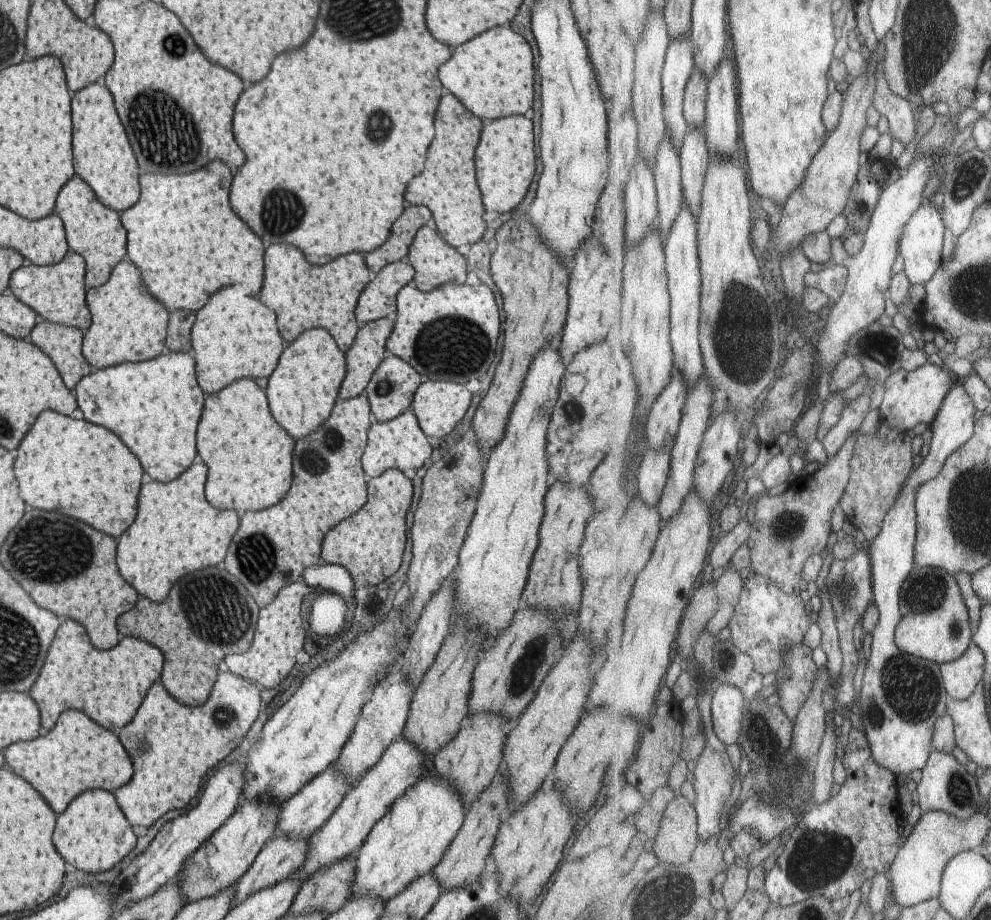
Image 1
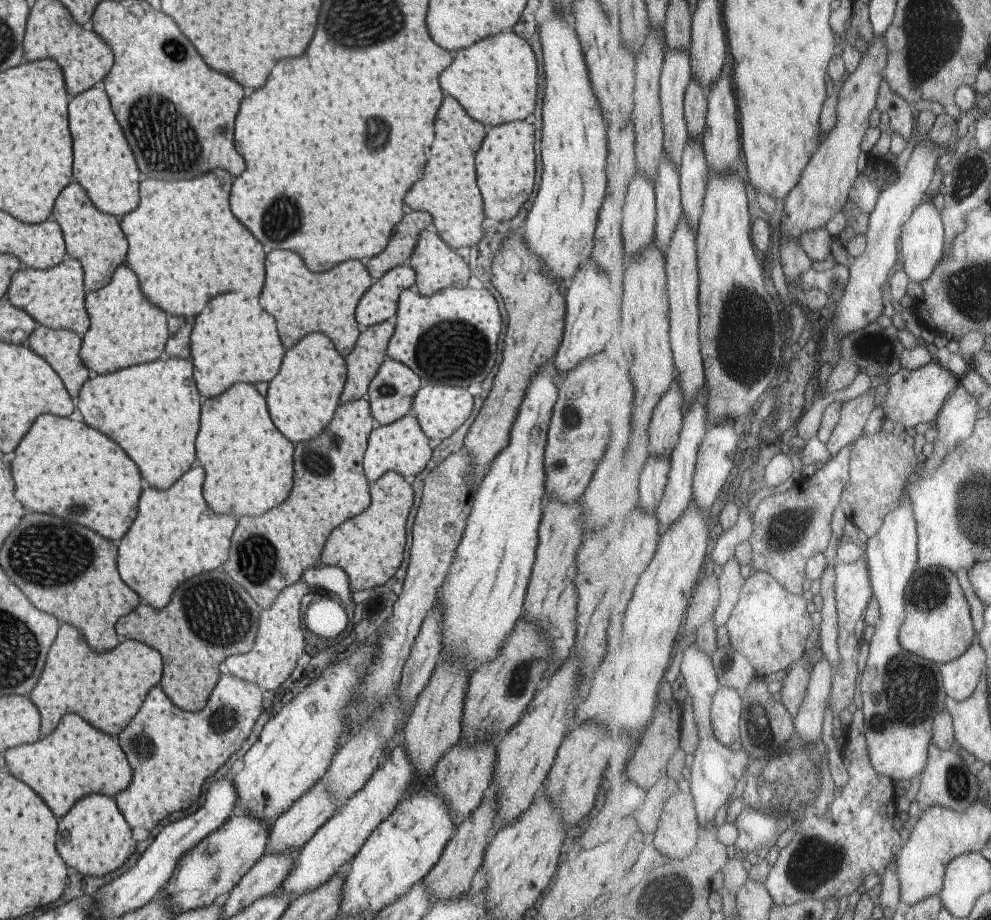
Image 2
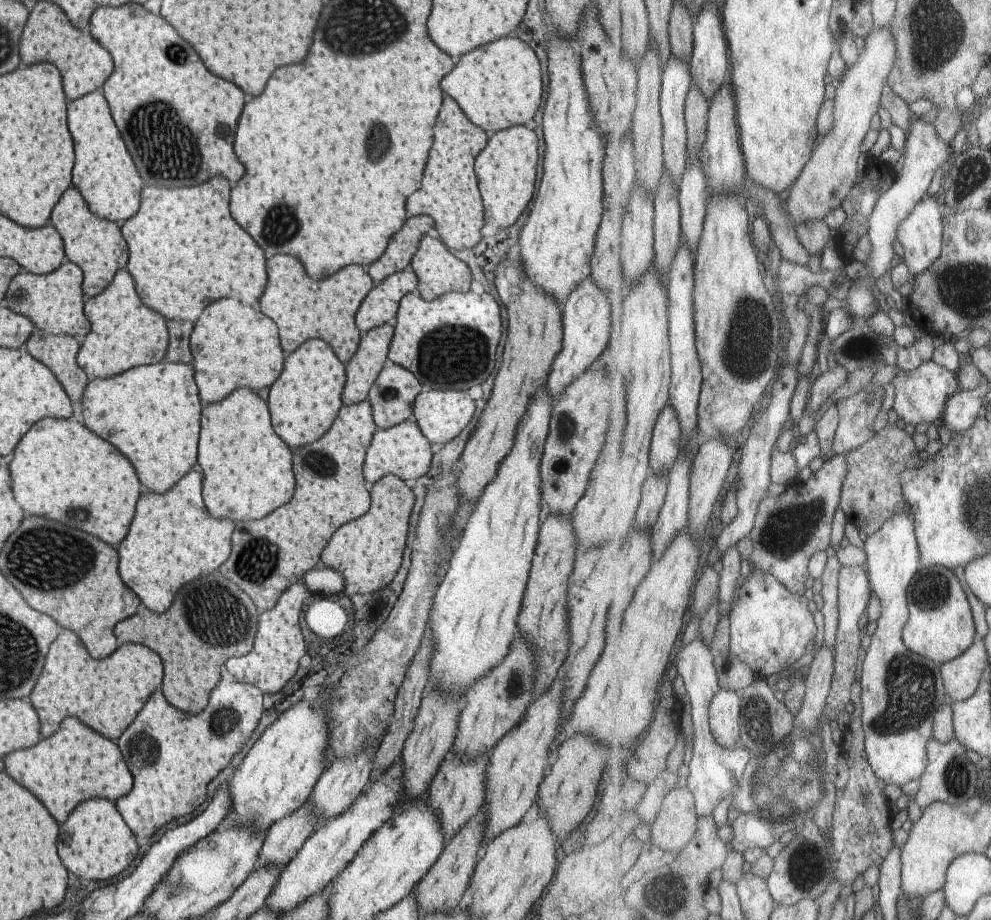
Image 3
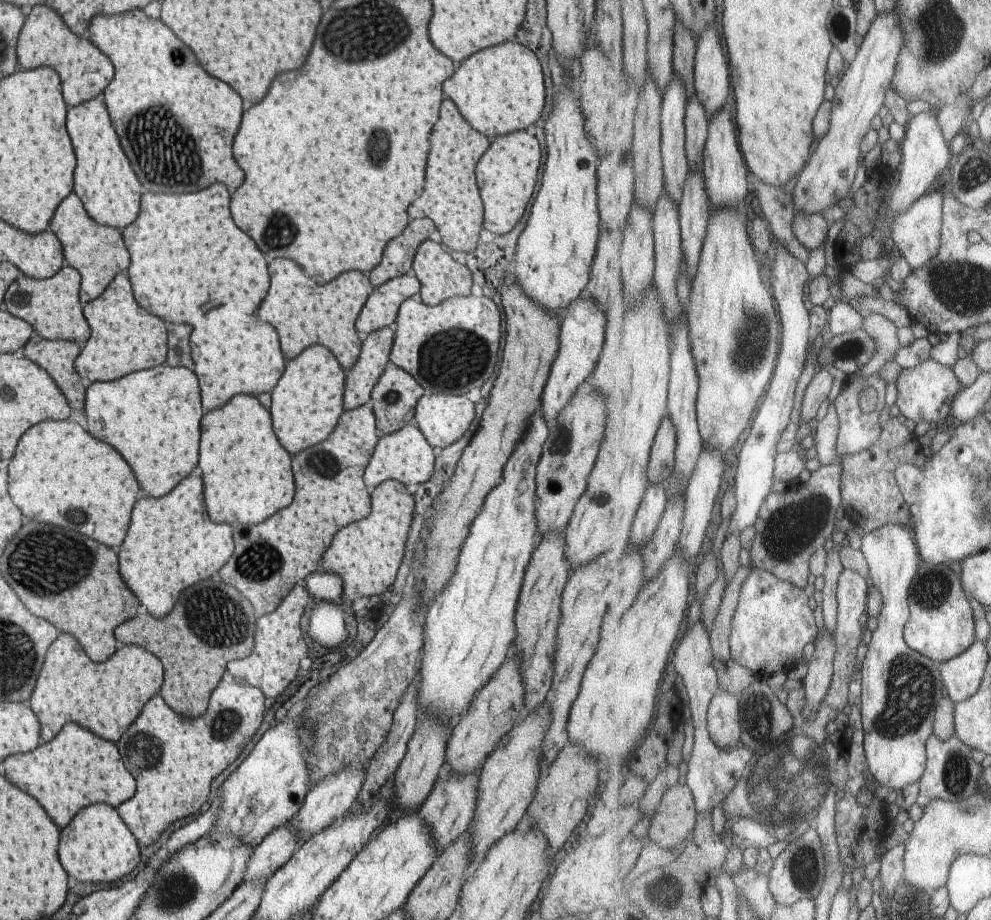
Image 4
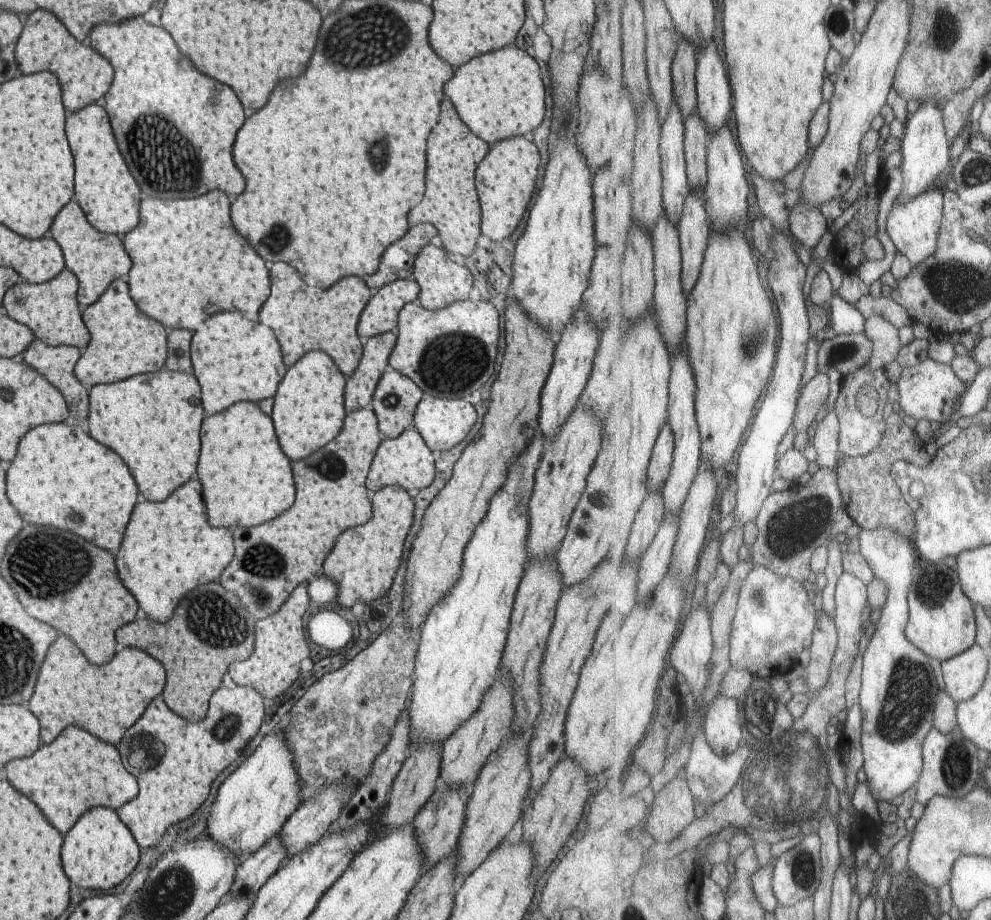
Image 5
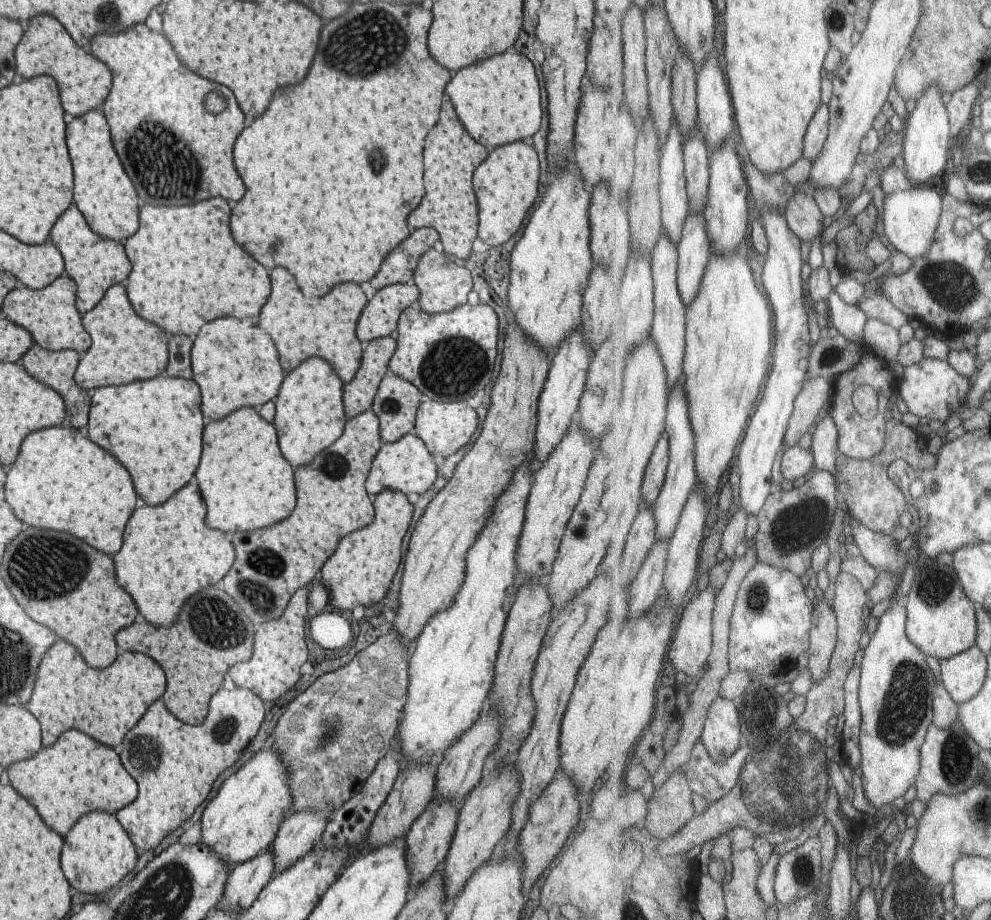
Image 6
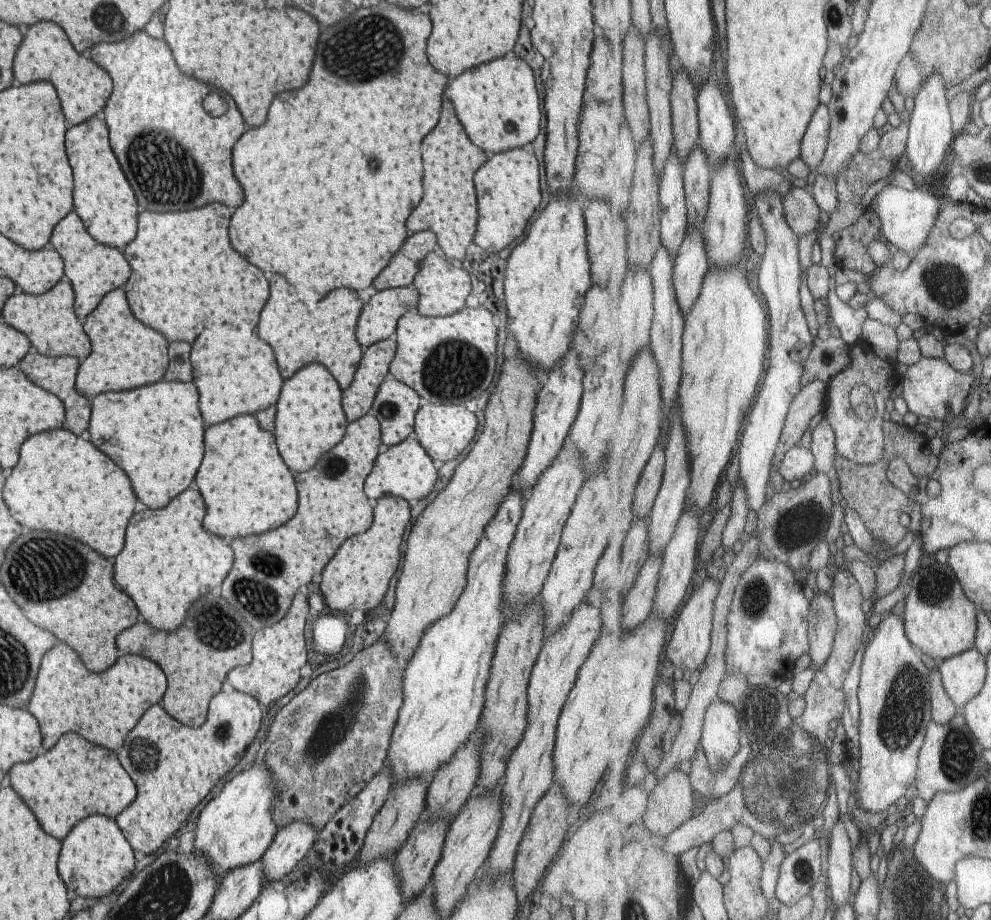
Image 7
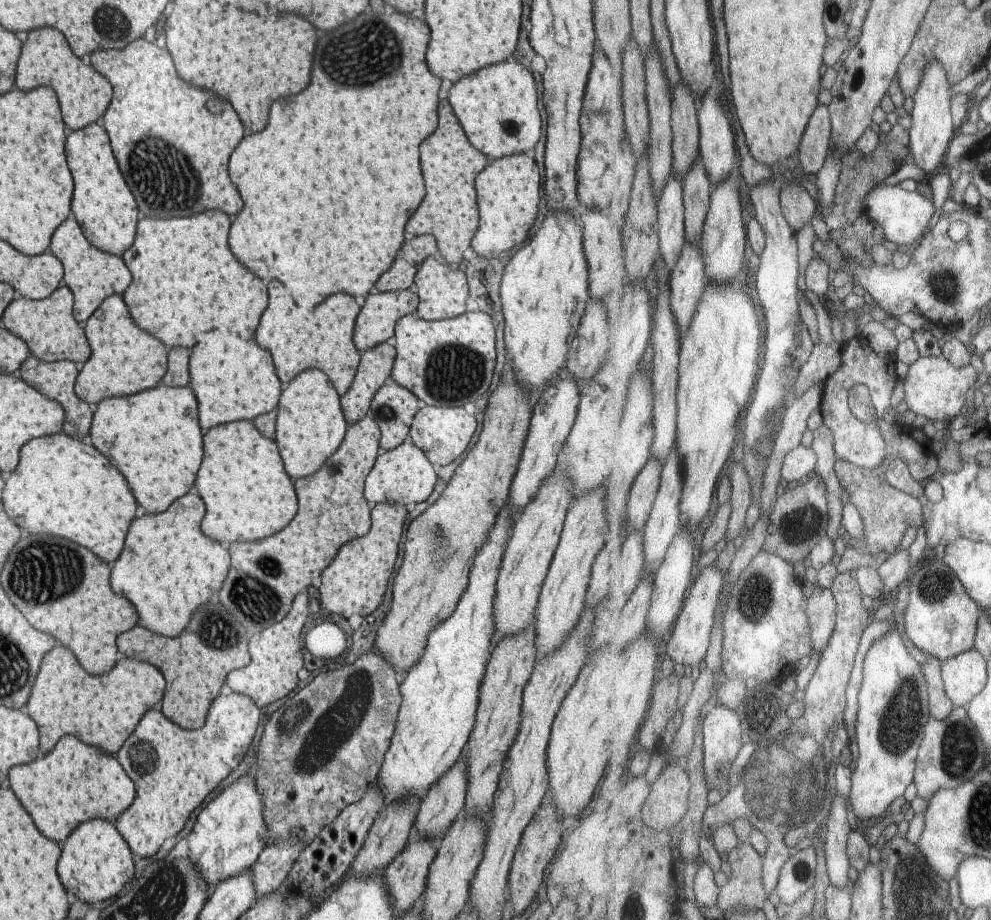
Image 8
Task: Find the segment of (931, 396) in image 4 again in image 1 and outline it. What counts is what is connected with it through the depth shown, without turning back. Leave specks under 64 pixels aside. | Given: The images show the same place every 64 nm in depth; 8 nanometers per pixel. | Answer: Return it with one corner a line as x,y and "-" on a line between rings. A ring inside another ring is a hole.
930,363
914,371
905,368
898,370
889,376
885,384
885,394
879,406
882,421
886,421
890,428
898,429
899,432
911,430
921,422
933,425
943,403
953,390
954,375
945,365

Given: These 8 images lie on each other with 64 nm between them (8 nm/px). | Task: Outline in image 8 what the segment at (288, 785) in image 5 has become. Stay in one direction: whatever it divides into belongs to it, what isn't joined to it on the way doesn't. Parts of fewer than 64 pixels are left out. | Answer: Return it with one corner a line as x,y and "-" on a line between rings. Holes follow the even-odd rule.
252,774
235,780
227,788
223,788
205,808
197,814
191,833
187,836
187,860
193,870
197,870
199,878
212,891
217,882
243,874
266,847
265,840
270,840
269,831
263,820
263,802
261,794
255,788

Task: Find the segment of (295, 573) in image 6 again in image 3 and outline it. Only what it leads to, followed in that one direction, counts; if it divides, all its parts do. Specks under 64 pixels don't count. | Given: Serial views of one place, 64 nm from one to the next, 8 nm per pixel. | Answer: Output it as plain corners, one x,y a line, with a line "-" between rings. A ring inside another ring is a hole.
368,400
351,406
341,405
333,424
319,440
291,450
293,452
294,476
291,500
287,504
275,508
265,518
234,523
234,530
231,533
230,555
218,569
223,578
231,580
233,584
237,584
245,592
259,612
271,610
279,596
291,584
301,581
308,570
315,569
321,551
327,546
327,541
335,529
363,516
369,510
370,494
368,493
368,485
363,480
362,466
369,442
371,442
371,436
376,429

